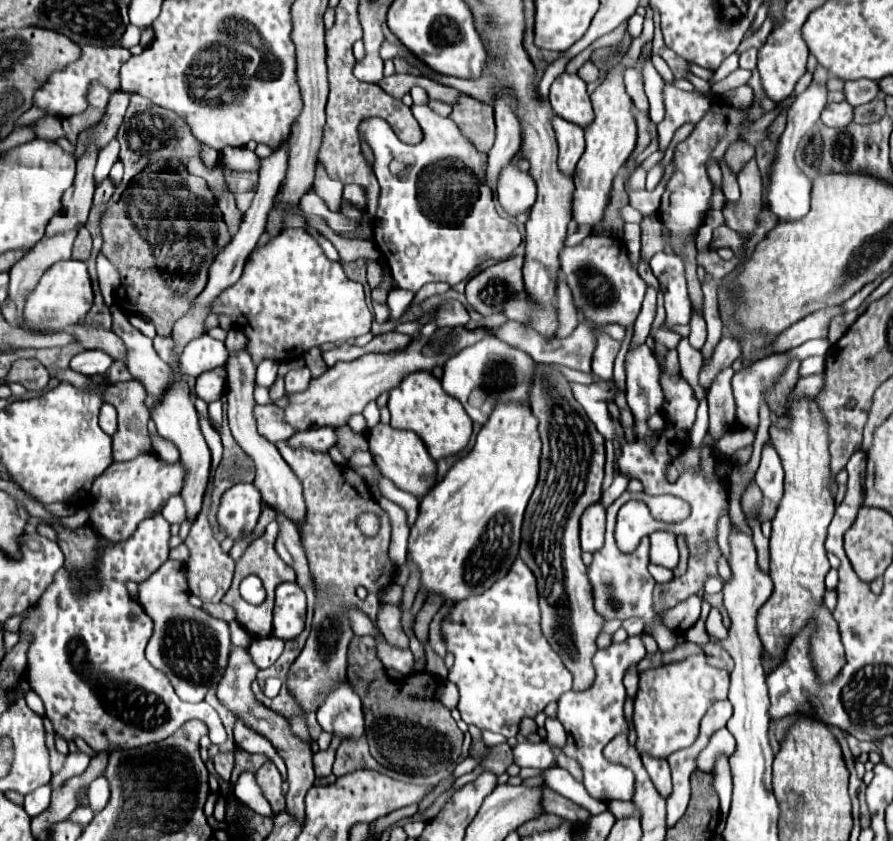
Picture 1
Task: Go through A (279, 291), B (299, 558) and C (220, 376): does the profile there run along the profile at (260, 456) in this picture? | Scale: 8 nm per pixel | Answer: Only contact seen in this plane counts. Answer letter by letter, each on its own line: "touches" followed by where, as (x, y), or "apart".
A: touches (251, 356)
B: touches (287, 520)
C: touches (226, 379)

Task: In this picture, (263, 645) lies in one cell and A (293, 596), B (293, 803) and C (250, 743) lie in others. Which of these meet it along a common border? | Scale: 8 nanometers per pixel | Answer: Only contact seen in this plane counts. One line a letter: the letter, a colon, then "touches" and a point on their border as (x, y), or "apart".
A: touches (277, 637)
B: touches (252, 660)
C: apart

